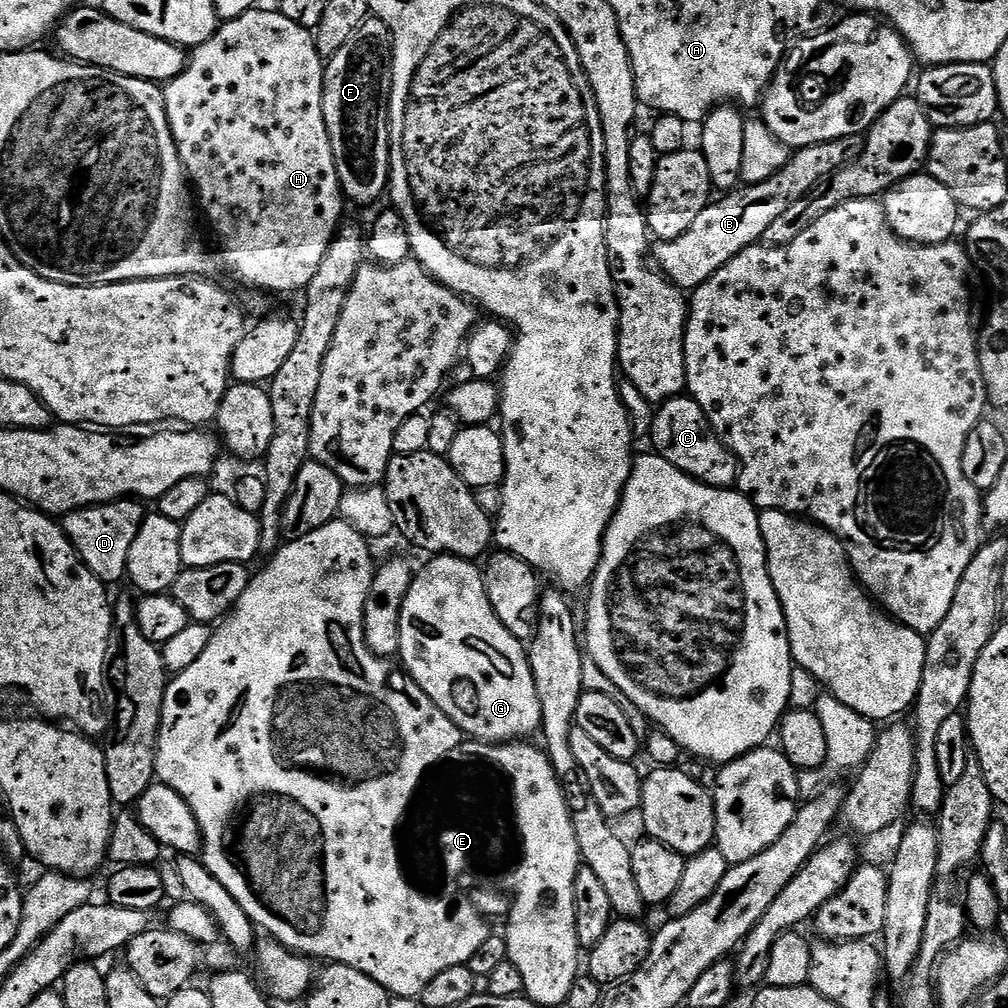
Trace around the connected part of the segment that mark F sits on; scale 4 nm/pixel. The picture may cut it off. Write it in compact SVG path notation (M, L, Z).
M364 20L350 42L327 61L324 70L324 121L334 150L340 190L351 203L372 204L388 190L388 103L392 93L388 35L388 27L381 20Z

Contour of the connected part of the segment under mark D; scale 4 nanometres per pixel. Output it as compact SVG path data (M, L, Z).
M125 498L110 504L92 504L63 517L62 527L68 541L82 558L84 565L106 586L113 586L128 574L130 545L138 538L138 530L146 515L145 505L135 498Z

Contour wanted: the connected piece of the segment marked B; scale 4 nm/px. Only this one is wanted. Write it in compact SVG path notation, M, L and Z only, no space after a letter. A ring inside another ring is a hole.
M847 136L841 140L831 140L815 144L809 148L793 151L786 166L778 170L766 182L749 184L713 199L708 207L694 218L690 230L673 240L662 240L655 245L654 263L673 284L681 290L694 290L702 286L730 258L746 250L751 244L763 241L766 229L794 202L807 196L821 182L833 176L839 168L846 167L860 157L864 149L864 136Z

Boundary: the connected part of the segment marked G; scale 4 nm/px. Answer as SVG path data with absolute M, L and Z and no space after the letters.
M437 555L424 569L415 573L412 585L408 591L408 602L402 606L400 611L400 629L402 630L402 642L400 643L399 663L405 672L412 677L412 681L418 686L422 686L422 690L426 690L426 694L434 702L434 706L438 706L438 710L442 710L442 714L446 714L460 728L461 733L465 737L477 741L487 742L520 742L525 738L532 738L540 732L540 724L542 722L542 706L538 702L538 690L534 686L534 674L532 667L528 664L528 654L525 645L515 637L497 618L495 610L493 610L490 598L487 596L487 588L484 585L484 572L471 560L463 560L457 556Z

